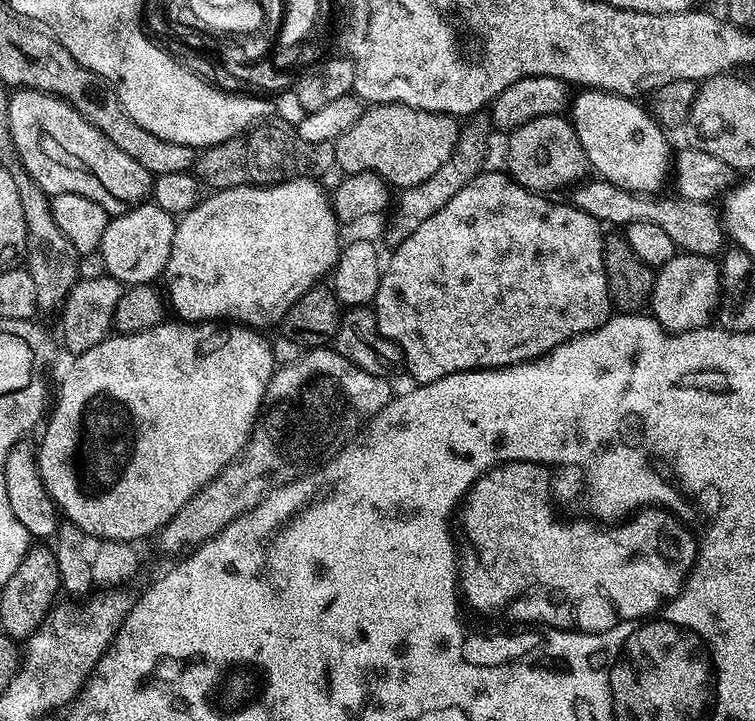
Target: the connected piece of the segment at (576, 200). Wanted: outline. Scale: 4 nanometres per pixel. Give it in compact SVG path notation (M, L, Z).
M592 178L581 183L572 194L570 203L578 210L590 214L590 218L599 220L601 225L620 224L619 226L627 226L634 222L654 222L654 226L666 230L670 242L674 242L681 253L716 258L725 251L726 228L718 215L715 203L694 202L677 198L675 195L656 200L660 198L652 194L627 192L622 190L622 186L614 186L603 178Z

